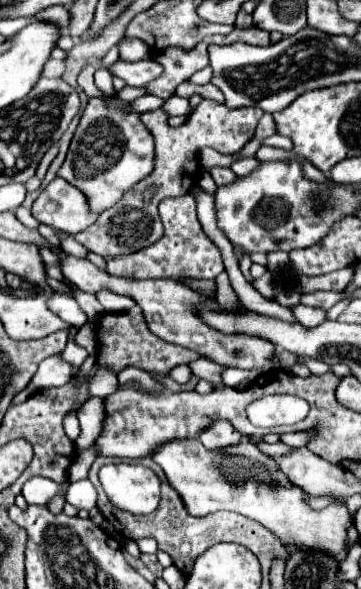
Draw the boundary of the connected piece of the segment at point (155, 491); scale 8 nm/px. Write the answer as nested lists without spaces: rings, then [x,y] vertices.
[[[107,464],[99,472],[105,494],[113,506],[131,514],[149,514],[159,502],[159,478],[139,464]]]

